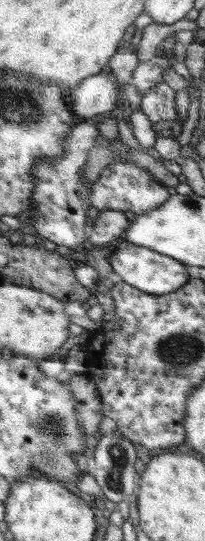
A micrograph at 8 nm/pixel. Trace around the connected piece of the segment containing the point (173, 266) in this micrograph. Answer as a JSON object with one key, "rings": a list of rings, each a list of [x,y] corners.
{"rings":[[[129,242],[120,244],[114,251],[111,262],[113,271],[121,276],[123,282],[132,285],[133,289],[160,295],[180,290],[189,283],[189,270],[181,261],[172,257]]]}

